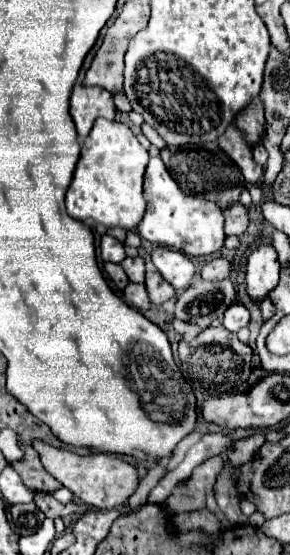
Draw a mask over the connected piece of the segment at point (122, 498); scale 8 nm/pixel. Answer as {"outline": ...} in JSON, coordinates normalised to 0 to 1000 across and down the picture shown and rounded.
{"outline":[[[114,793],[114,807],[134,814],[141,832],[155,847],[224,879],[252,886],[266,901],[286,908],[307,908],[341,919],[383,919],[403,912],[424,912],[438,897],[472,883],[479,858],[472,843],[390,818],[307,818],[307,822],[266,822],[238,811],[203,811],[169,800],[148,800],[141,793]]]}

